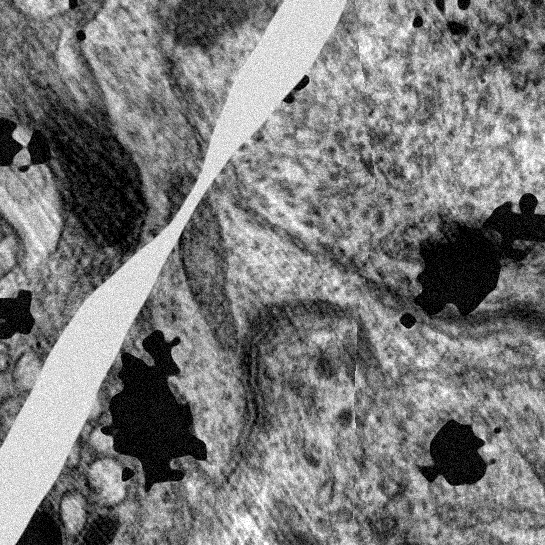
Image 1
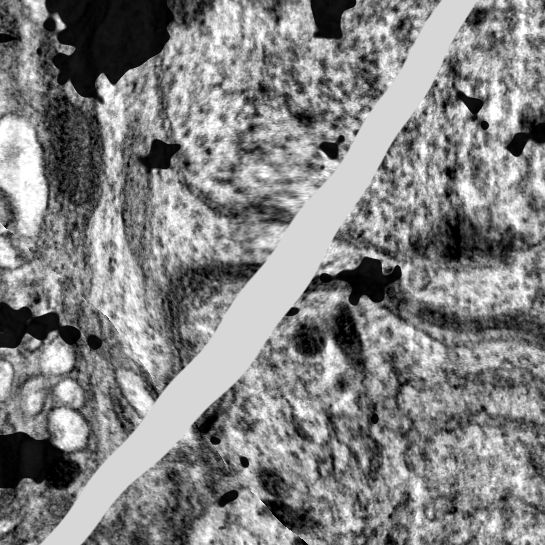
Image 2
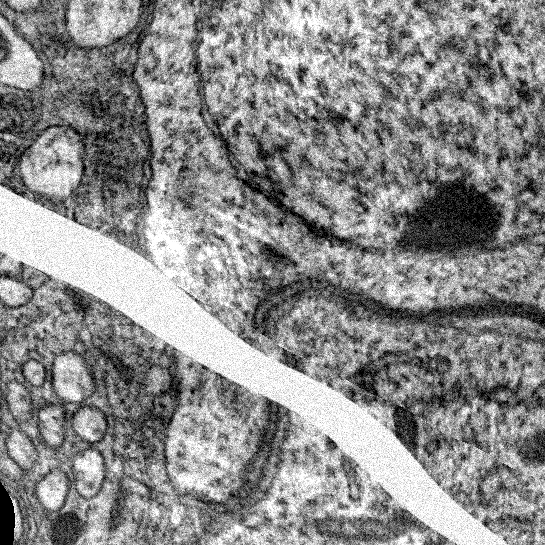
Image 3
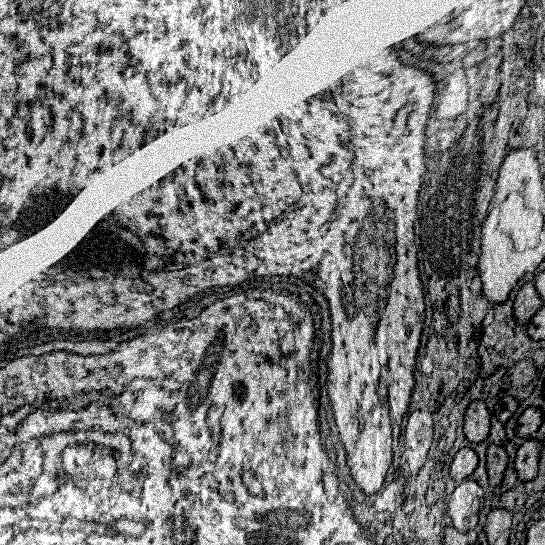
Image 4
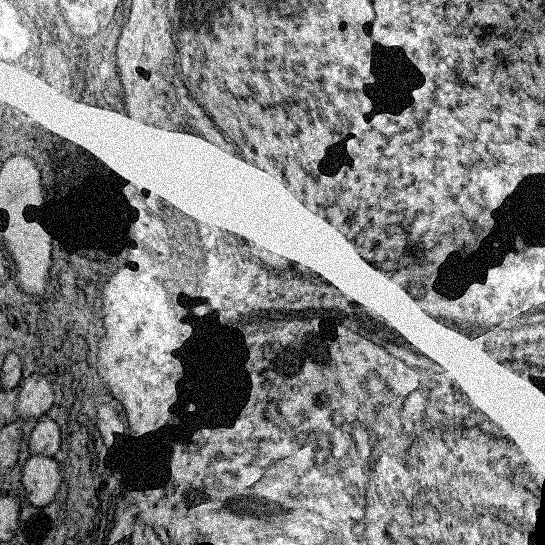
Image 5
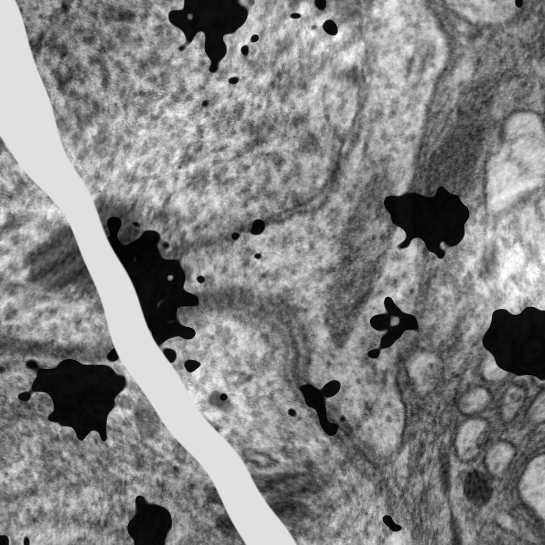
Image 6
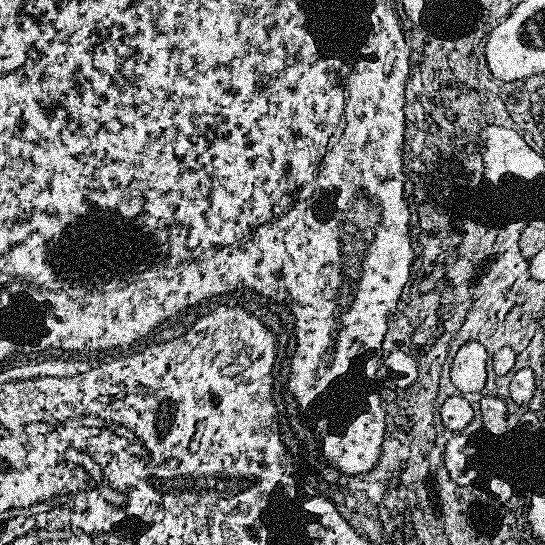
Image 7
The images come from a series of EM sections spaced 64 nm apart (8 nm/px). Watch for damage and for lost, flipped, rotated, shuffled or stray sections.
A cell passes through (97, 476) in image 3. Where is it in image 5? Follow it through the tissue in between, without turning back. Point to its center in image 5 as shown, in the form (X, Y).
(41, 478)

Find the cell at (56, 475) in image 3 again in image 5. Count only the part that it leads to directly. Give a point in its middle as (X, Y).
(7, 510)

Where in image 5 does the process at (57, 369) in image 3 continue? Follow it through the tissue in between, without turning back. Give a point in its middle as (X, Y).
(35, 399)

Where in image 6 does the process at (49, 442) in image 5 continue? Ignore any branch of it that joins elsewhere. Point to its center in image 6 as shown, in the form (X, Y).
(473, 400)

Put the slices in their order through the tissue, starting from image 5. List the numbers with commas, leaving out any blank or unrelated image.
5, 2, 1, 4, 6, 7, 3

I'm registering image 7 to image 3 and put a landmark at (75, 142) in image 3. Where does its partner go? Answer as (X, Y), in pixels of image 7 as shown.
(482, 145)

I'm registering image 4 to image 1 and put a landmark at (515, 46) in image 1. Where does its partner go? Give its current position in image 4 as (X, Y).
(15, 0)

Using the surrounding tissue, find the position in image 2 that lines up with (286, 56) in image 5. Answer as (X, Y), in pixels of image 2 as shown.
(267, 47)

